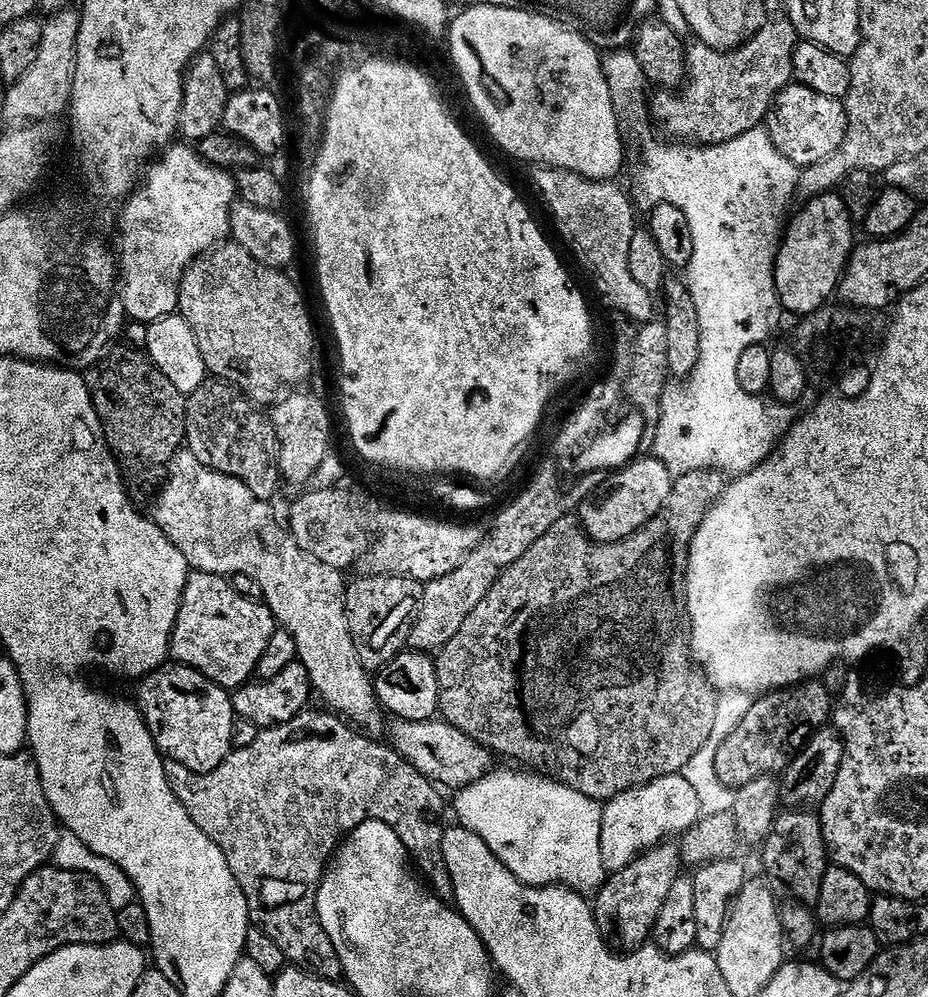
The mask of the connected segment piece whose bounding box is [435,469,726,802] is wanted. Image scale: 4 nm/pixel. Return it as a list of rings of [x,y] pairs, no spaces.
[[[702,469],[676,478],[673,494],[666,507],[630,539],[613,544],[598,544],[589,540],[575,515],[566,516],[554,523],[544,537],[539,538],[526,554],[522,554],[518,562],[501,572],[490,594],[486,594],[486,598],[478,602],[470,618],[462,622],[462,630],[458,630],[458,634],[454,634],[450,643],[435,657],[440,691],[439,715],[497,757],[509,756],[512,760],[521,760],[532,767],[529,769],[570,786],[578,790],[578,794],[586,794],[592,800],[607,802],[631,788],[649,784],[663,776],[683,773],[686,762],[690,762],[690,758],[694,758],[694,754],[698,754],[698,750],[706,746],[706,738],[710,738],[714,730],[718,699],[716,689],[709,684],[703,671],[697,669],[690,655],[686,628],[682,623],[682,597],[688,570],[688,551],[694,534],[723,495],[725,487],[726,476],[721,471]]]

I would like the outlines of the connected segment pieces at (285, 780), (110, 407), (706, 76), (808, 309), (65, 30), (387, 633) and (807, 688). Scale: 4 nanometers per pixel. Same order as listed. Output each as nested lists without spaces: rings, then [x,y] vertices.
[[[305,710],[301,712],[298,718],[286,722],[280,728],[269,728],[261,731],[257,735],[260,737],[253,744],[248,744],[245,748],[237,747],[222,762],[222,766],[218,766],[218,770],[214,770],[213,772],[200,775],[191,772],[186,766],[182,766],[178,761],[172,759],[165,759],[164,769],[166,770],[168,784],[174,790],[178,802],[182,802],[182,806],[188,811],[192,821],[222,850],[222,854],[226,858],[226,862],[230,866],[230,870],[234,874],[238,886],[242,886],[242,890],[244,891],[251,923],[257,929],[269,935],[277,946],[281,948],[286,960],[295,965],[295,967],[303,968],[305,972],[311,975],[321,976],[323,980],[339,981],[342,976],[340,959],[334,950],[334,942],[330,942],[326,930],[322,930],[322,926],[320,925],[320,919],[316,913],[316,895],[336,849],[340,847],[342,841],[358,826],[362,826],[367,820],[380,820],[382,823],[391,826],[398,834],[398,838],[404,844],[404,849],[407,850],[409,857],[414,861],[415,867],[419,869],[422,876],[422,871],[424,871],[425,877],[423,876],[423,879],[430,885],[431,891],[439,896],[441,900],[448,902],[453,899],[454,886],[452,885],[450,874],[444,865],[444,855],[442,854],[442,838],[444,837],[446,824],[445,821],[440,821],[444,816],[444,800],[440,797],[442,795],[441,789],[433,784],[431,780],[426,779],[413,764],[408,763],[394,747],[389,746],[387,743],[385,745],[379,744],[376,741],[379,739],[369,738],[367,735],[361,734],[355,727],[349,726],[341,717],[333,714],[331,711],[312,711]]]
[[[127,346],[113,347],[104,359],[87,373],[88,391],[92,394],[94,410],[100,419],[104,439],[116,457],[120,472],[132,498],[151,497],[168,479],[168,470],[176,453],[186,440],[184,411],[186,396],[174,388],[169,378],[161,374],[143,351]]]
[[[783,14],[769,15],[756,35],[735,51],[716,52],[705,44],[693,43],[693,48],[691,45],[687,49],[688,78],[682,91],[679,94],[673,94],[668,90],[657,91],[652,106],[650,100],[651,119],[668,128],[669,134],[672,135],[669,137],[673,141],[691,142],[696,146],[725,144],[750,130],[761,127],[772,108],[772,103],[776,100],[776,95],[793,83],[792,59],[797,43],[796,28]]]
[[[840,194],[814,196],[805,204],[808,205],[796,217],[795,215],[791,217],[776,254],[776,293],[780,299],[780,306],[785,313],[793,312],[796,318],[814,315],[831,301],[828,300],[831,296],[833,298],[837,295],[840,280],[854,251],[854,243],[852,244],[854,221]]]
[[[69,10],[47,17],[40,30],[40,43],[30,70],[7,89],[4,112],[16,122],[44,122],[69,111],[72,103],[72,75],[76,73],[76,43],[80,33],[80,12]]]
[[[369,574],[361,575],[361,577],[361,580],[356,580],[353,584],[351,581],[346,588],[348,625],[362,666],[369,670],[379,670],[405,651],[410,638],[410,630],[418,618],[420,604],[424,600],[424,584],[411,580],[410,577],[371,576]]]
[[[805,682],[753,699],[746,718],[738,722],[738,730],[734,730],[718,750],[718,778],[726,788],[737,790],[763,776],[783,773],[809,738],[829,723],[833,708],[834,696],[820,682]]]

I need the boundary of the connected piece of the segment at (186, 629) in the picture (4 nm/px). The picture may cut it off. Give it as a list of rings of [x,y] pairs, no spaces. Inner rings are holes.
[[[193,571],[173,627],[170,656],[177,665],[200,671],[222,688],[243,688],[253,679],[259,659],[266,654],[277,629],[276,618],[267,604],[242,597],[225,577]]]

